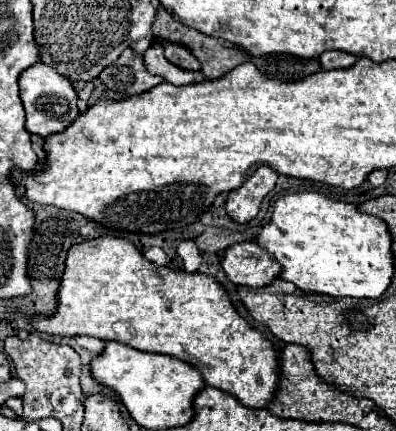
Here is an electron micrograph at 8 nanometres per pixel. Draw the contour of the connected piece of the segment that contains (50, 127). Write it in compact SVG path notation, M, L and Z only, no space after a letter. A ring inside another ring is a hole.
M37 62L29 66L25 72L21 72L19 88L21 88L21 100L25 106L25 114L27 114L27 130L31 134L49 136L49 134L61 132L79 116L77 92L73 90L71 82L65 76L61 76L55 68L43 62Z

